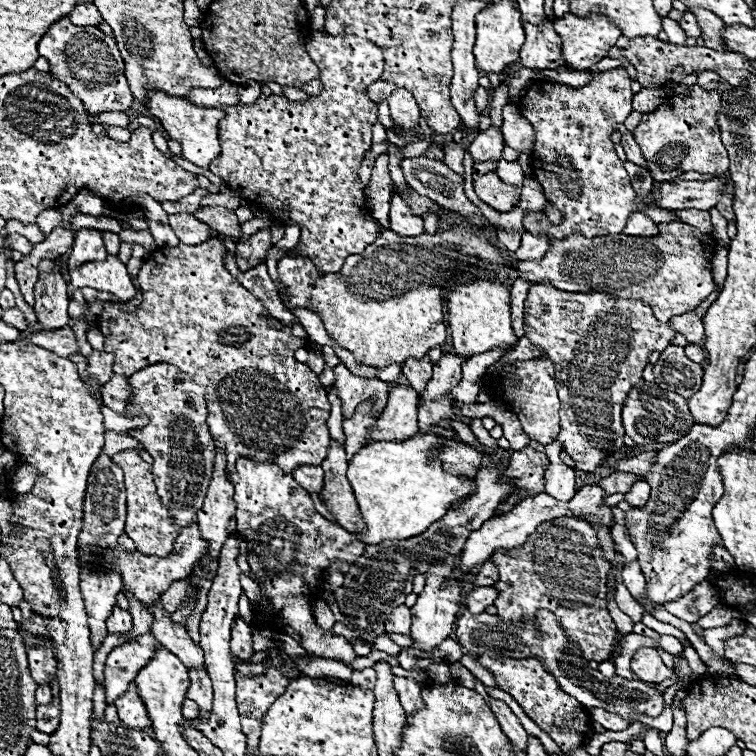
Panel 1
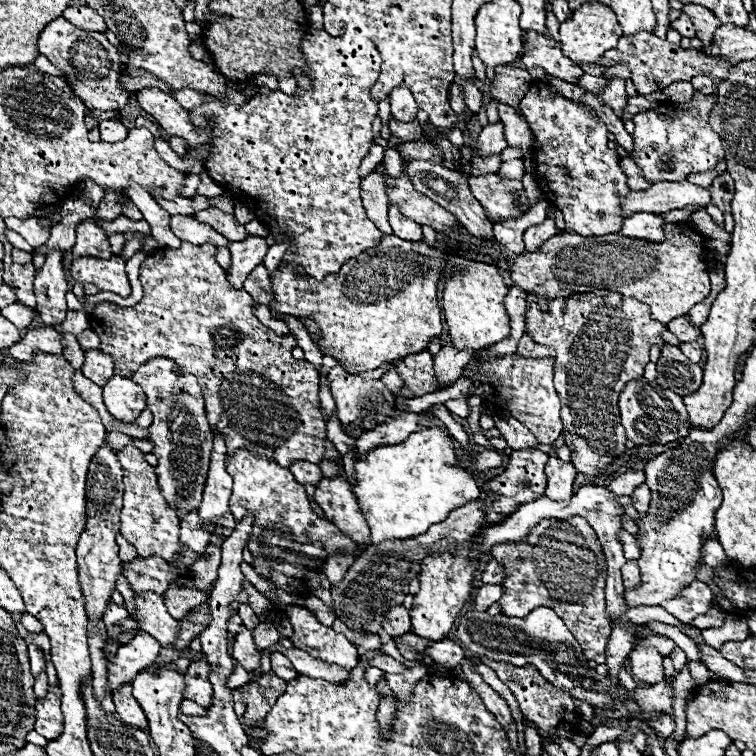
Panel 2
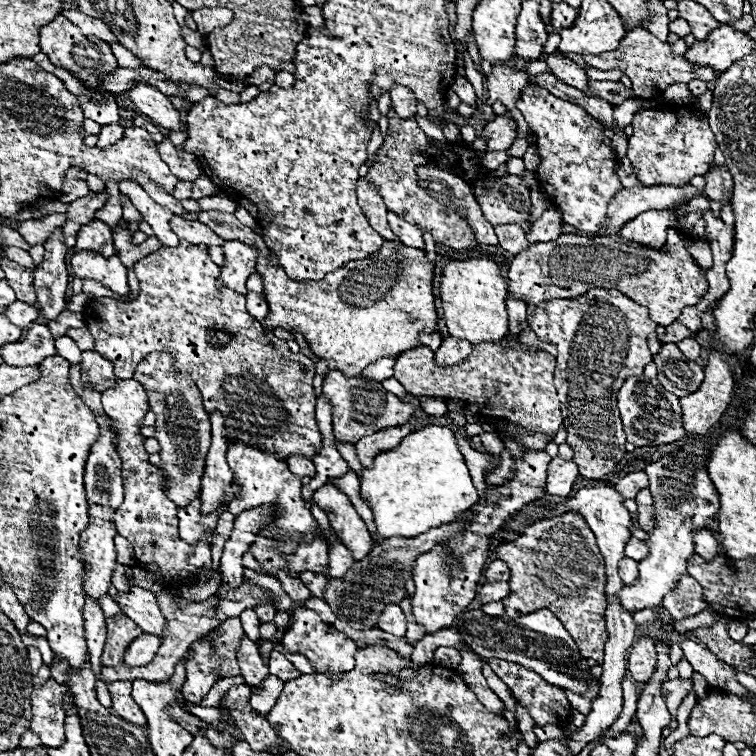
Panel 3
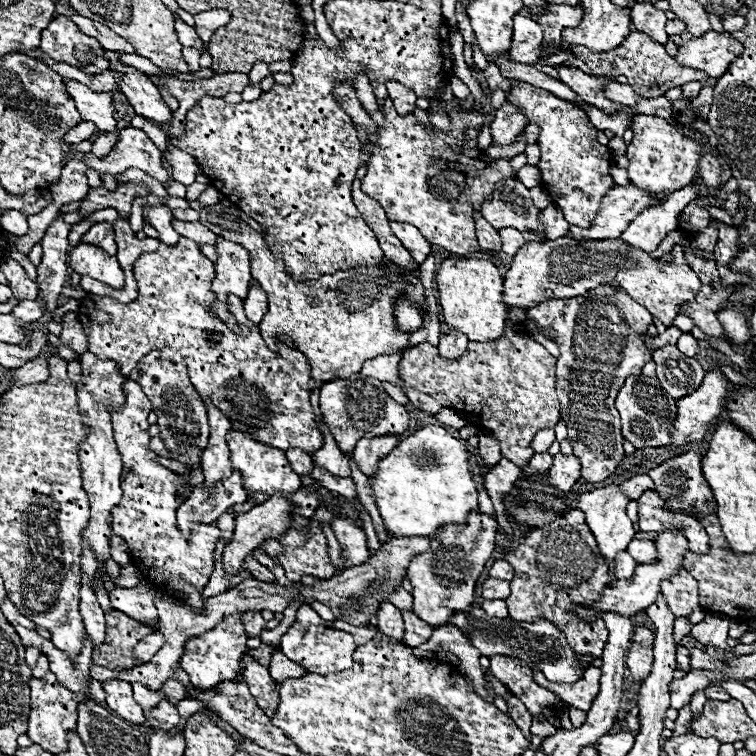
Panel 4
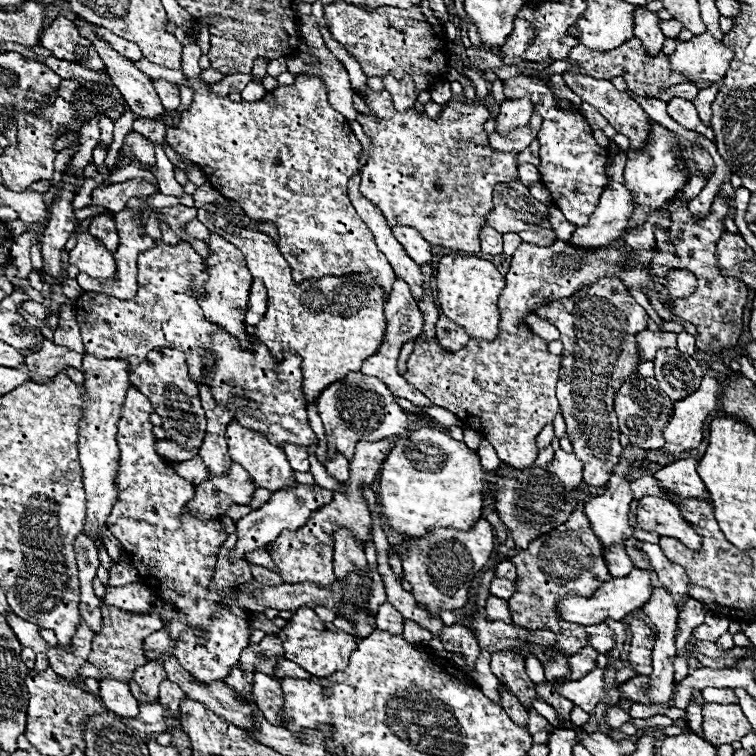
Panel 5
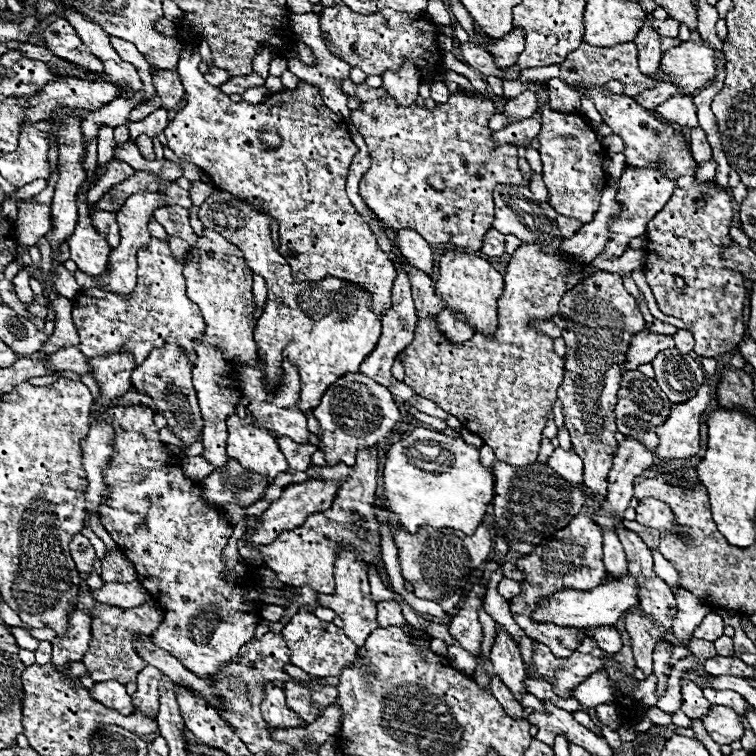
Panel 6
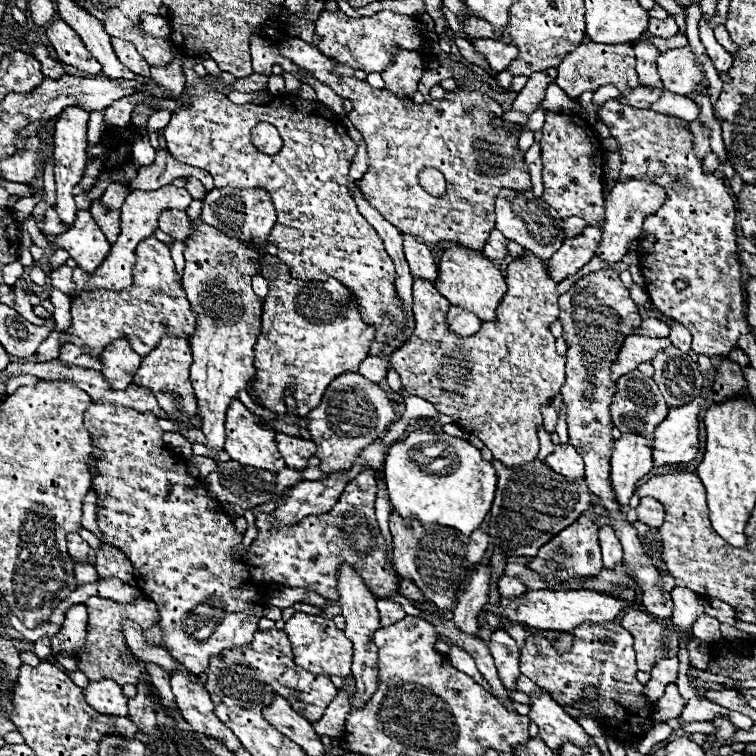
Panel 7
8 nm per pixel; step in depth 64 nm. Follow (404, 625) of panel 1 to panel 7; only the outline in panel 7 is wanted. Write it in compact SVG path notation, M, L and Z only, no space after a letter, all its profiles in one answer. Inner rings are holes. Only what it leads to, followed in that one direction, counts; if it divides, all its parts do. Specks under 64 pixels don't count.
M378 600L376 606L378 606L378 612L380 612L380 622L382 622L382 626L396 624L398 620L402 620L402 616L406 616L406 612L402 610L402 606L400 606L398 602Z

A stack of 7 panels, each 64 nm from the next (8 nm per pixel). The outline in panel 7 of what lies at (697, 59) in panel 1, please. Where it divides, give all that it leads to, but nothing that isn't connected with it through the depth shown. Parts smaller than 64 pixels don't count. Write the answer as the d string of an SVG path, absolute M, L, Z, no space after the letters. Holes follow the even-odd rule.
M582 44L570 56L566 56L560 66L558 66L558 76L556 84L566 92L570 100L578 100L578 96L584 90L598 90L600 86L612 84L620 92L630 92L632 88L640 86L638 76L636 76L636 58L634 58L634 48L628 44Z

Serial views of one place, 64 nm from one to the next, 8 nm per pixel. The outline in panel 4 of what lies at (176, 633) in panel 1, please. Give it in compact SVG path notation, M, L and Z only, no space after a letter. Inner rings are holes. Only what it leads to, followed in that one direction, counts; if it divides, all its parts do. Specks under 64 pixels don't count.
M146 584L134 588L114 588L110 590L112 608L136 618L144 624L158 624L158 612L154 608L154 590Z

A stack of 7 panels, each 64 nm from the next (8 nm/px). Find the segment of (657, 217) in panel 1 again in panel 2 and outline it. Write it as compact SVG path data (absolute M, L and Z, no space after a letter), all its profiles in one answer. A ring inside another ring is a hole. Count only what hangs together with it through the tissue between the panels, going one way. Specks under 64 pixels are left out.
M688 205L682 209L672 210L670 212L662 213L661 216L666 220L666 223L683 223L688 220L690 215L698 210L698 206Z

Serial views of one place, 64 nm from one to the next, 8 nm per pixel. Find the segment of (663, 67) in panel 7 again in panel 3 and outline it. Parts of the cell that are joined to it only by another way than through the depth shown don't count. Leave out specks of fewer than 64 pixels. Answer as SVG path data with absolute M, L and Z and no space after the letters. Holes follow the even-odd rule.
M722 24L704 40L696 40L692 46L688 46L684 58L690 64L700 64L720 74L730 68L734 60L740 60L742 56L750 54L752 44L754 40L750 40L744 32L736 32L734 28Z

